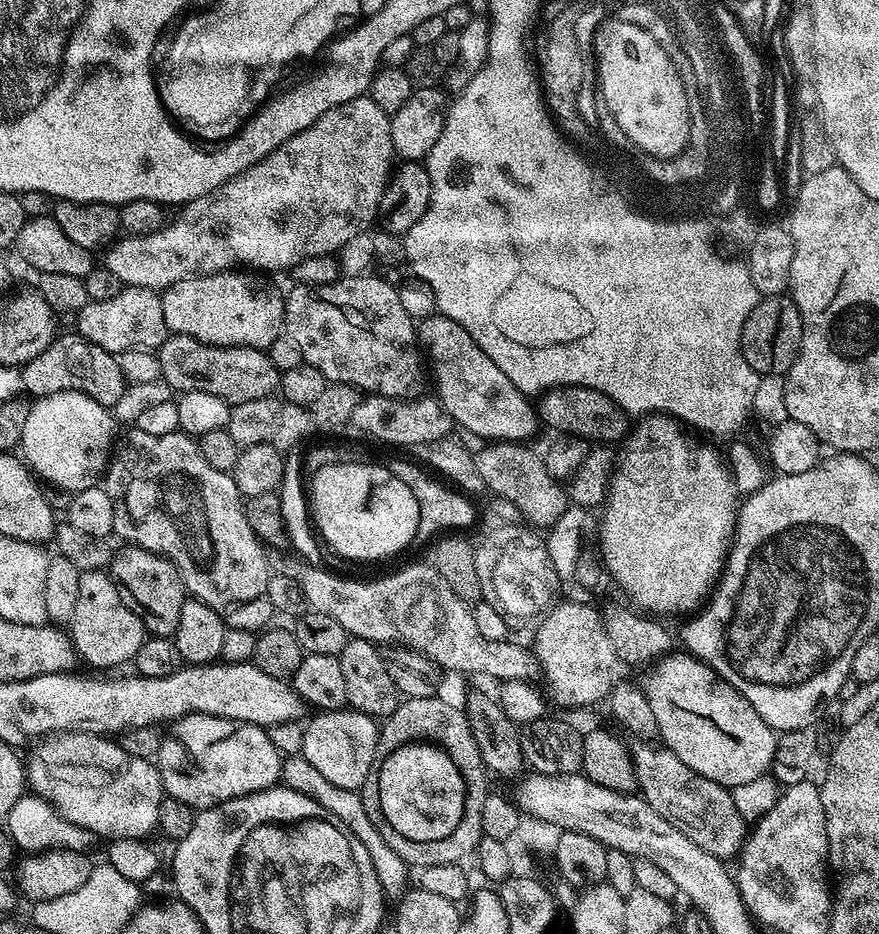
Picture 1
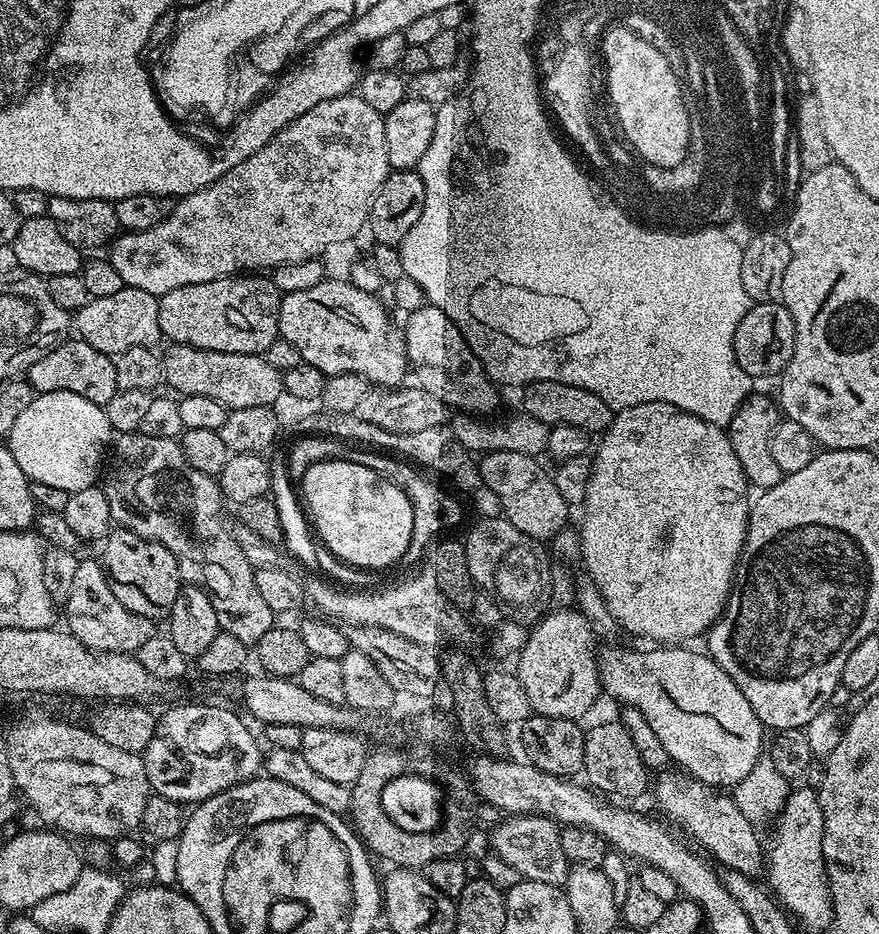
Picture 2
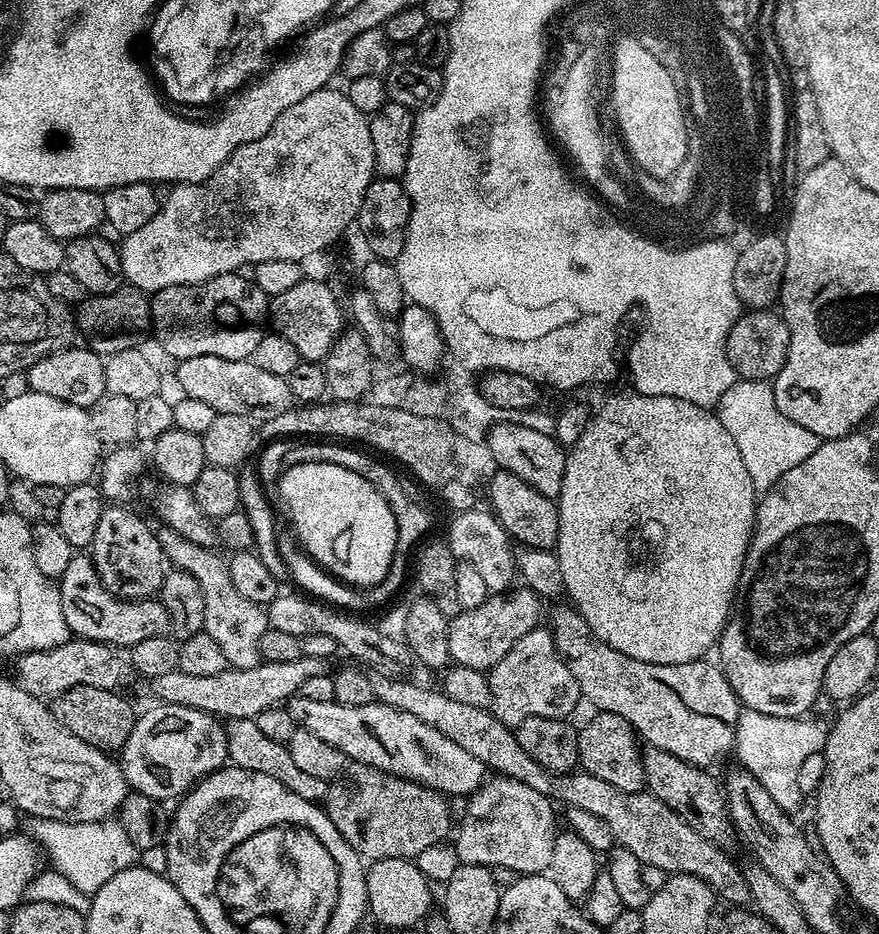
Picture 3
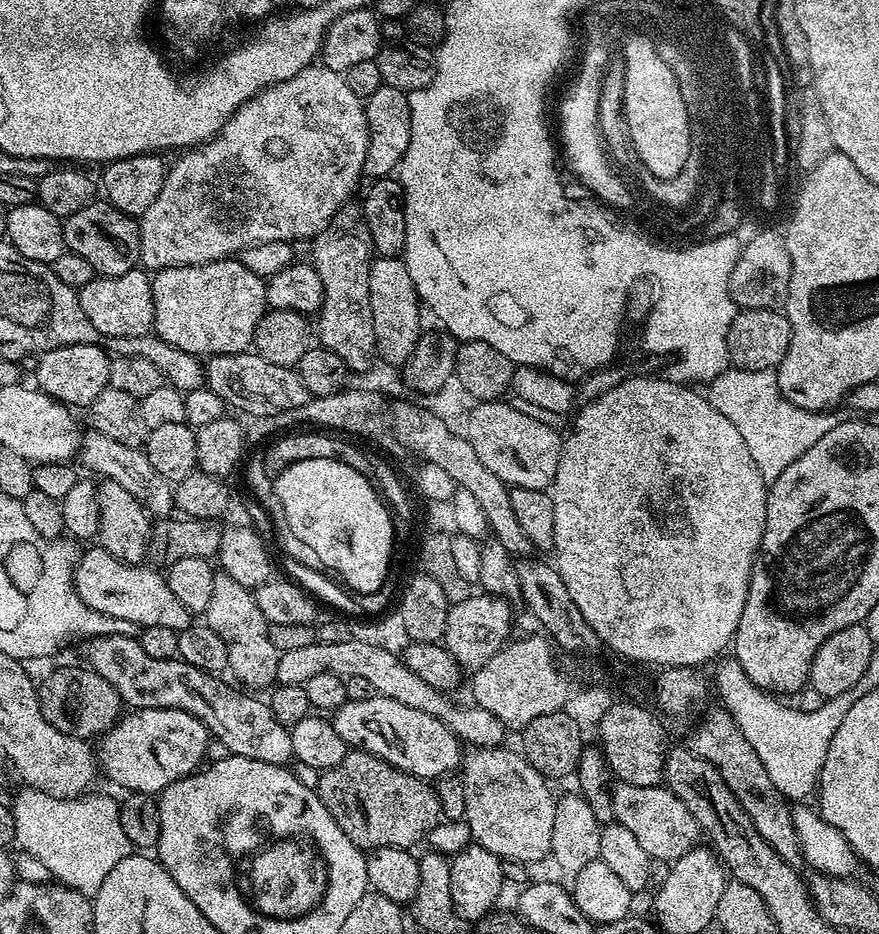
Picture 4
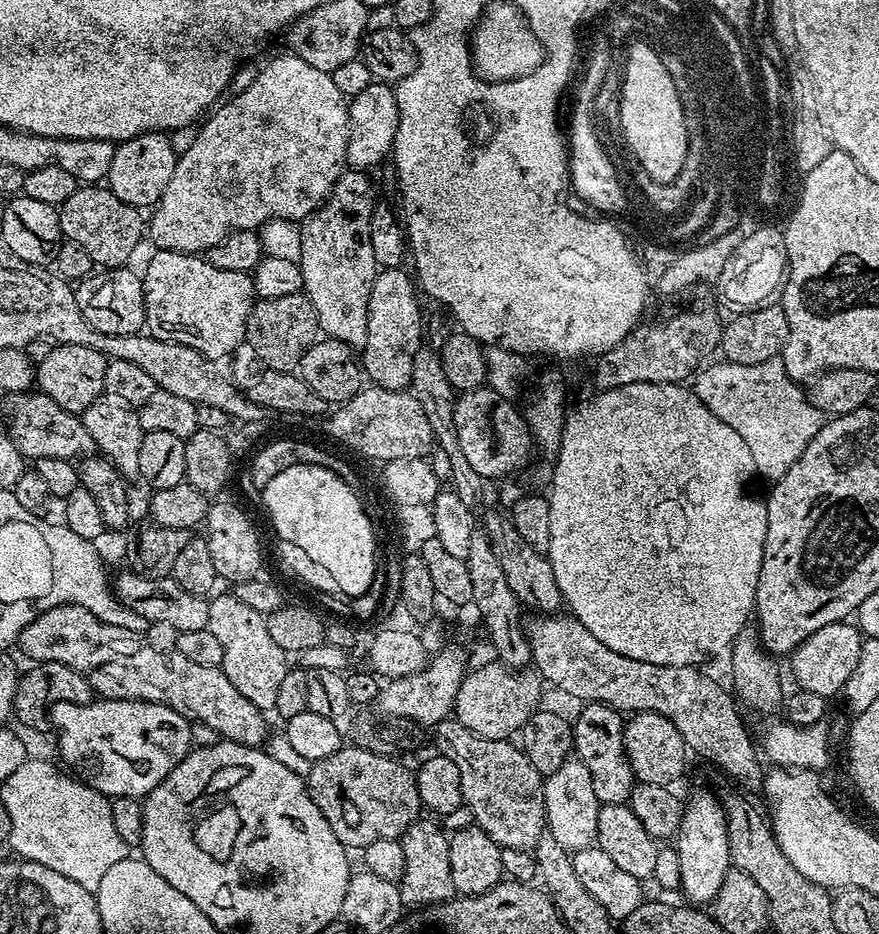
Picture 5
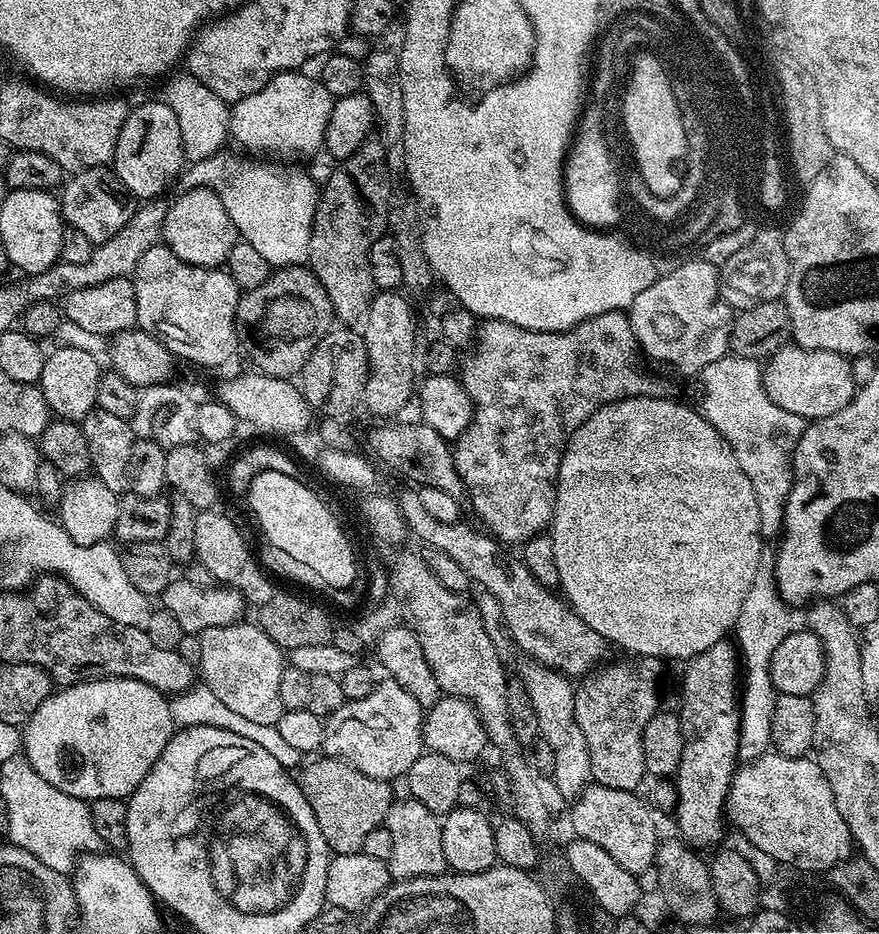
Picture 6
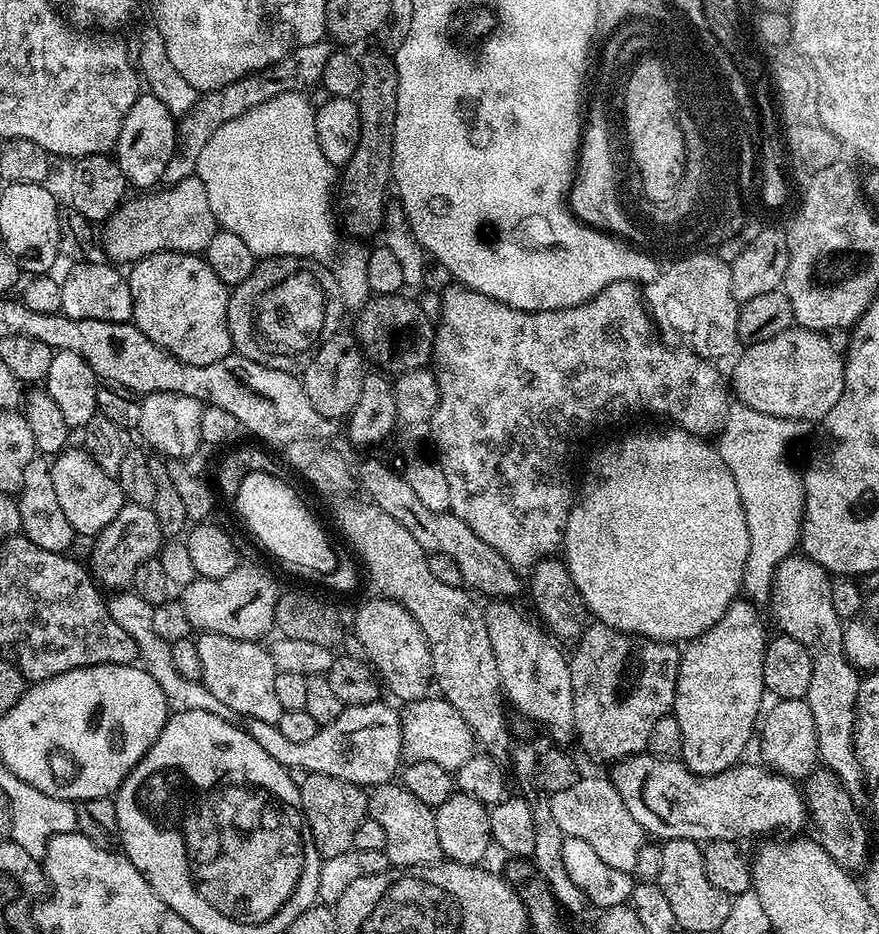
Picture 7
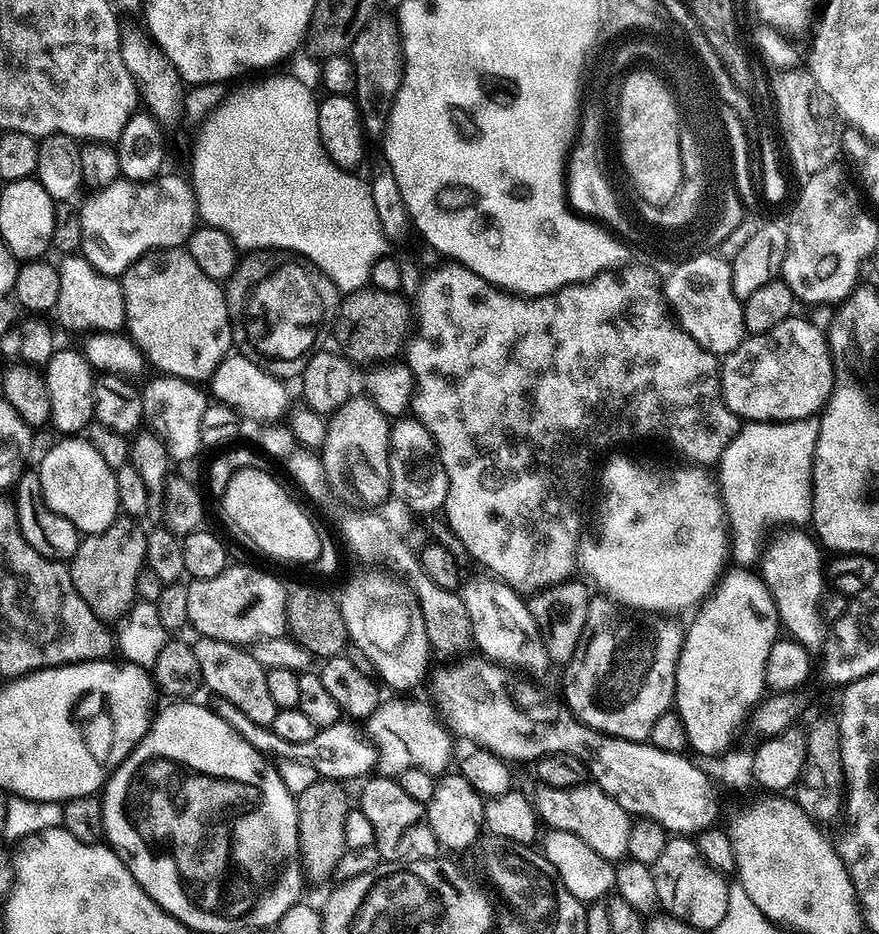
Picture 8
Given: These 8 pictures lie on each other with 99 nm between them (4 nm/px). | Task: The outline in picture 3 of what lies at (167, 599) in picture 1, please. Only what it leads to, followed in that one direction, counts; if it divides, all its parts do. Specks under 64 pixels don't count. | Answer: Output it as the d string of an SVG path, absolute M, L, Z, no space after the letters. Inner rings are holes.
M124 502L109 503L98 518L98 530L90 545L96 572L112 592L125 598L152 598L161 591L166 575L166 557L157 529L152 529Z

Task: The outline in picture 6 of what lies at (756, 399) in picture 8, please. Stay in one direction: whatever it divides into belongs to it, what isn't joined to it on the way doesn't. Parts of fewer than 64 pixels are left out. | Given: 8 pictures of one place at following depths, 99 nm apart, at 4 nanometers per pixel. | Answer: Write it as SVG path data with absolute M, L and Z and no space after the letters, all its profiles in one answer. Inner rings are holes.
M789 342L767 357L762 368L766 394L782 410L798 414L806 422L838 414L854 398L858 379L852 373L853 361L830 350L810 350Z

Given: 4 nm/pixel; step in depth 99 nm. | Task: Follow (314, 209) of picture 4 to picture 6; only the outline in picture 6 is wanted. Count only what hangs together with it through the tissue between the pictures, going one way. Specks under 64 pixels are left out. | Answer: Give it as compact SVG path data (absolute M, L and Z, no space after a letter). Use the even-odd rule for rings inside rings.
M300 70L279 72L262 90L231 105L228 135L248 151L245 153L296 158L292 156L312 156L324 148L334 98L319 79L312 77L311 80L304 74Z

